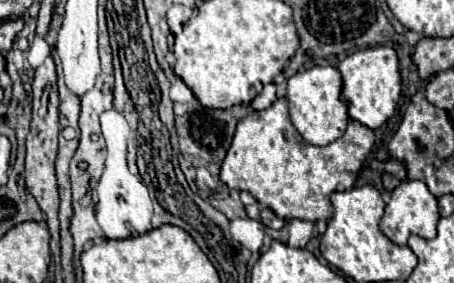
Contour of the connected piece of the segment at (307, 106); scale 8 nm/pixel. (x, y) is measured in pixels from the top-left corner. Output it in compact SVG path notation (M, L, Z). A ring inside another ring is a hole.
M312 67L288 79L290 119L296 131L312 145L328 145L342 137L348 125L348 103L342 99L342 75L336 67Z

